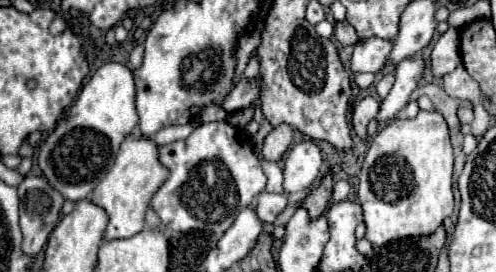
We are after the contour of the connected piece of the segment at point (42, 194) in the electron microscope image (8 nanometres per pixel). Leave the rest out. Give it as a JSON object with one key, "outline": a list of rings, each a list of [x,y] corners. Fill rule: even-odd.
{"outline":[[[25,177],[19,185],[19,199],[21,199],[21,233],[23,243],[21,251],[27,255],[37,255],[47,243],[49,233],[57,225],[63,197],[51,189],[45,177]]]}

